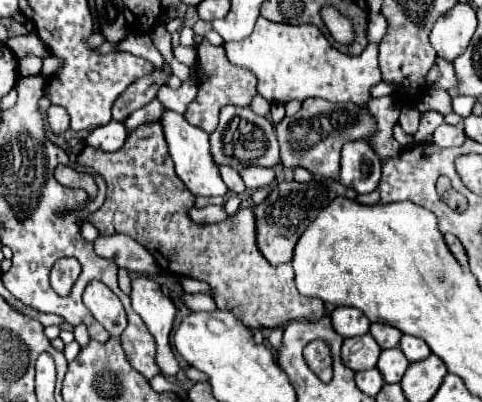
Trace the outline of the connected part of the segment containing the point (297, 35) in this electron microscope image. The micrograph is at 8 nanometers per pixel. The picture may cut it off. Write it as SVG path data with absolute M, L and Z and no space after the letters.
M259 16L249 38L241 42L225 42L223 46L227 58L235 66L247 68L255 74L257 92L269 102L287 104L289 100L303 102L305 98L323 98L329 102L365 104L371 96L369 88L381 82L377 44L371 42L359 56L347 56L331 48L321 30L309 24L287 26Z

